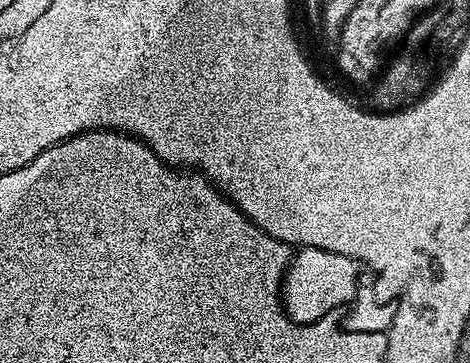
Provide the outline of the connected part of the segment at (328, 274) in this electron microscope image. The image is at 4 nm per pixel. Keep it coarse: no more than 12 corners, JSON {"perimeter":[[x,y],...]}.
{"perimeter":[[299,249],[282,280],[294,324],[317,324],[353,303],[361,265]]}

